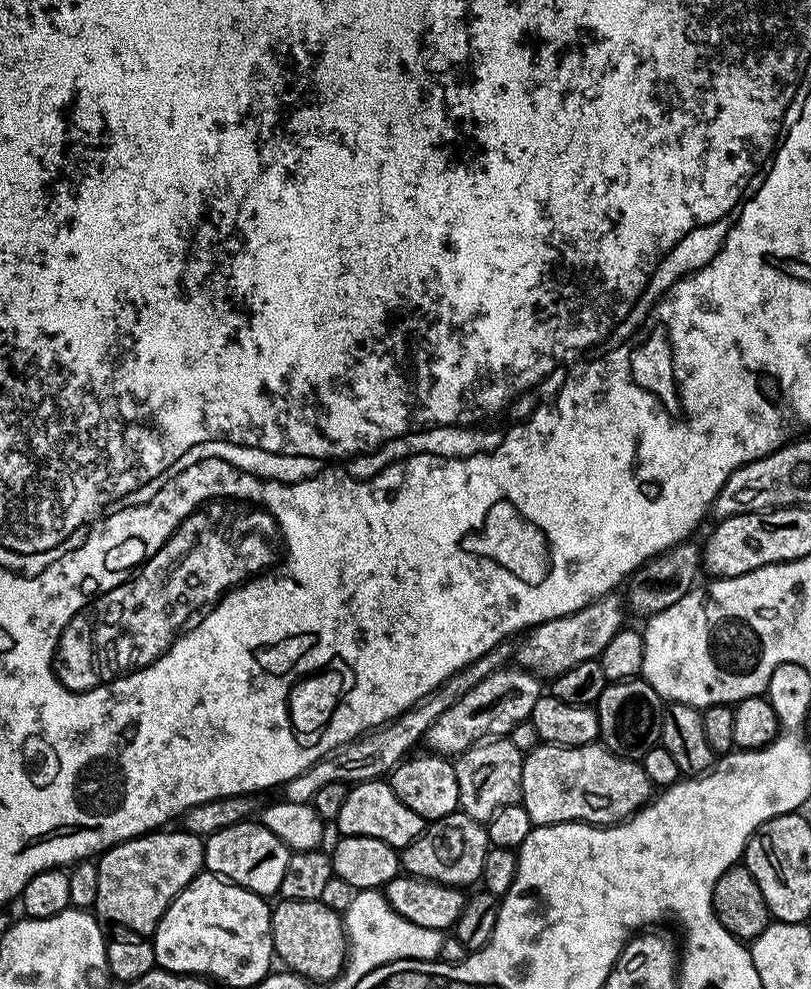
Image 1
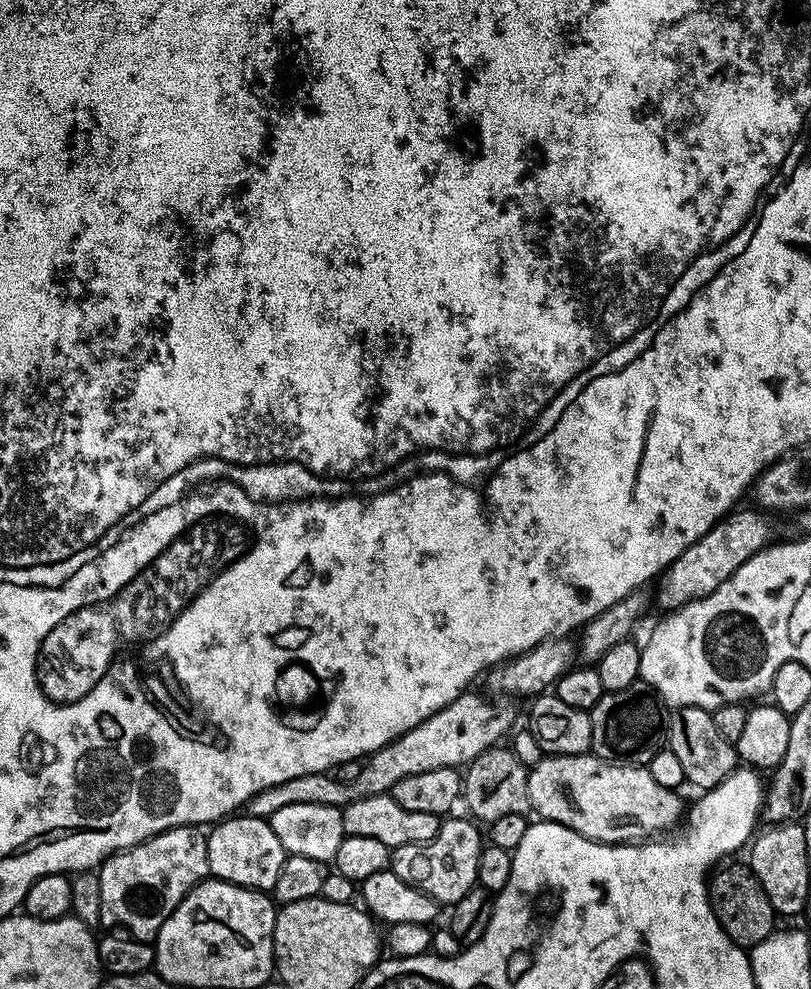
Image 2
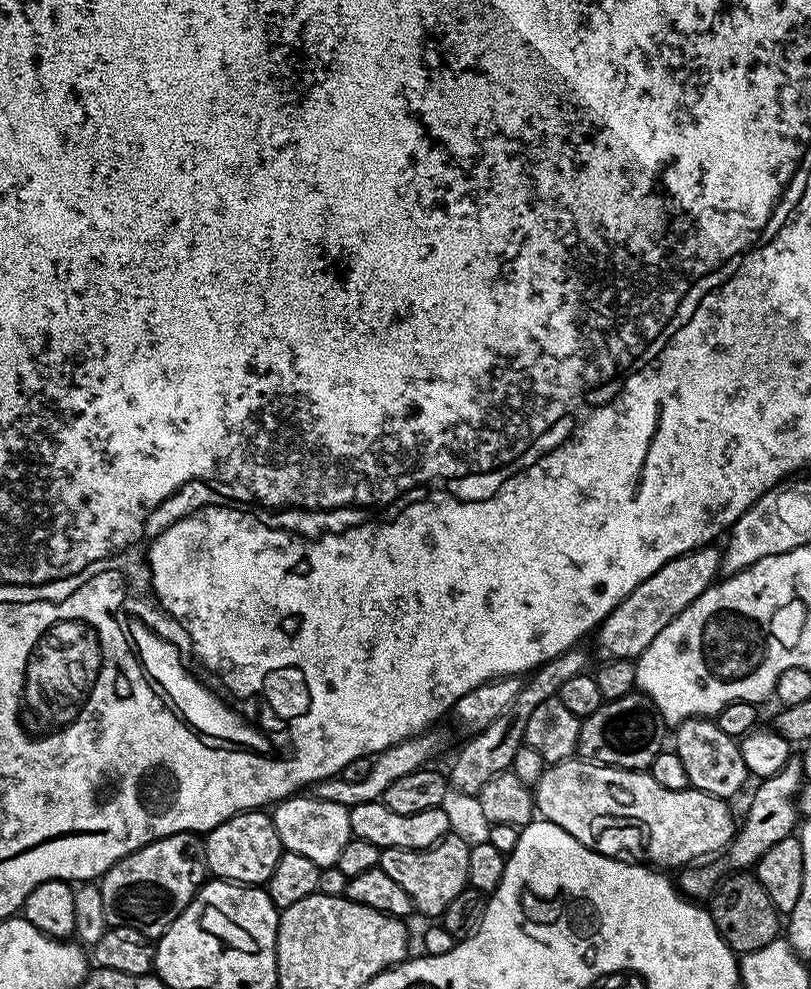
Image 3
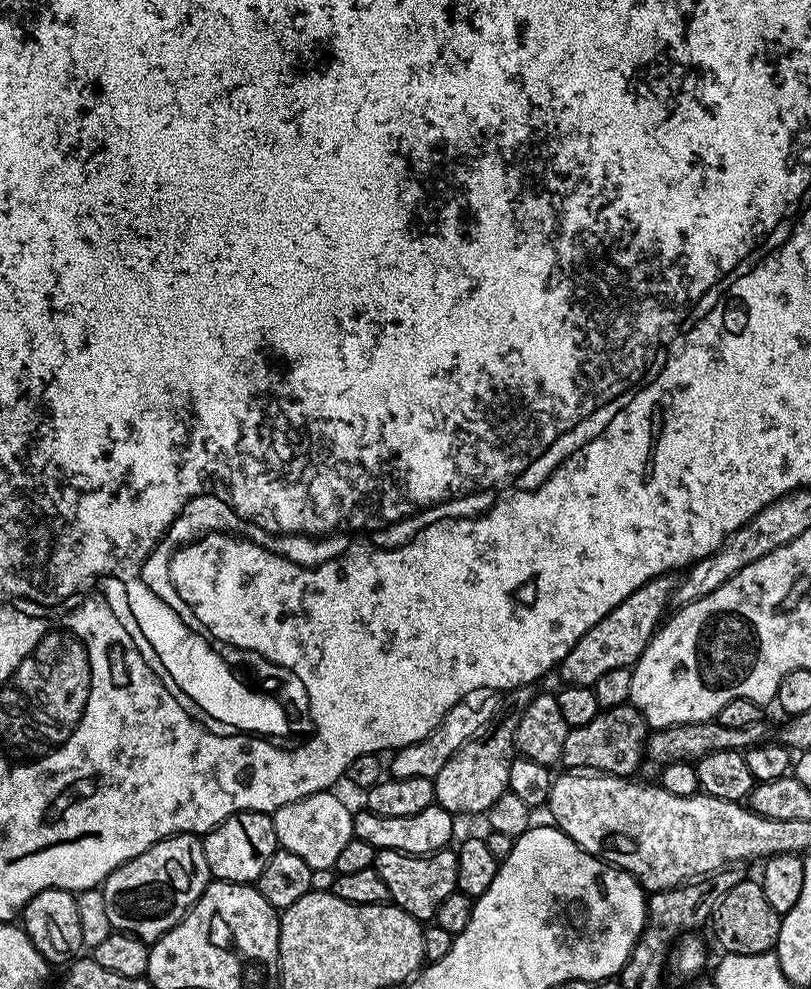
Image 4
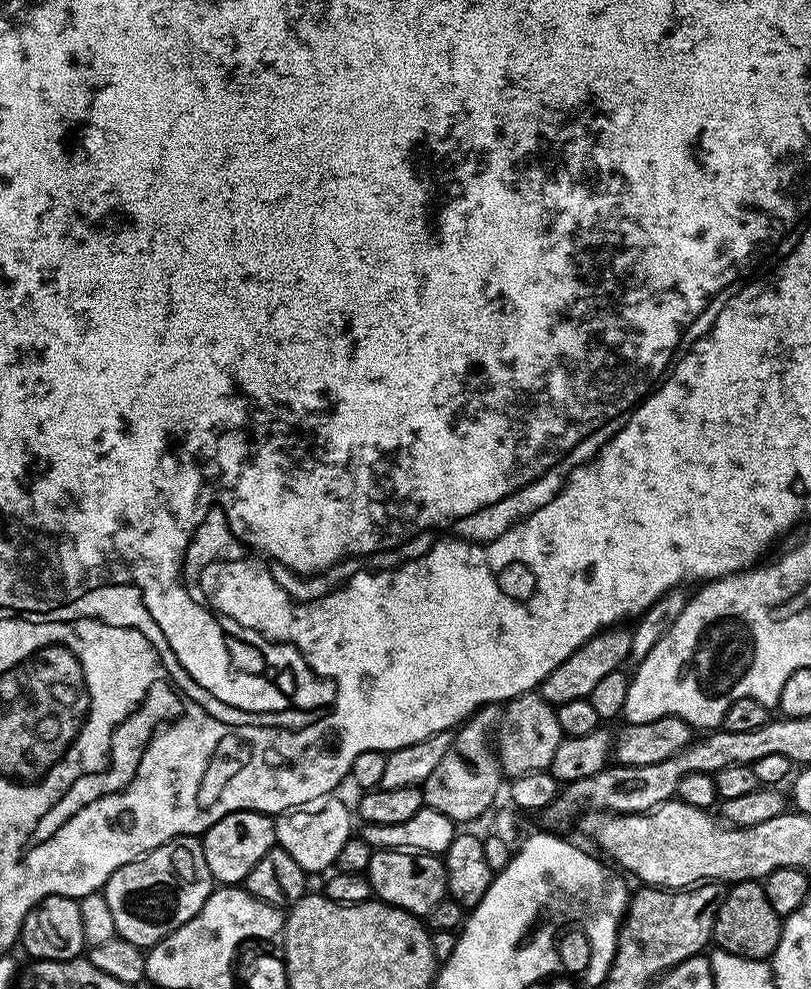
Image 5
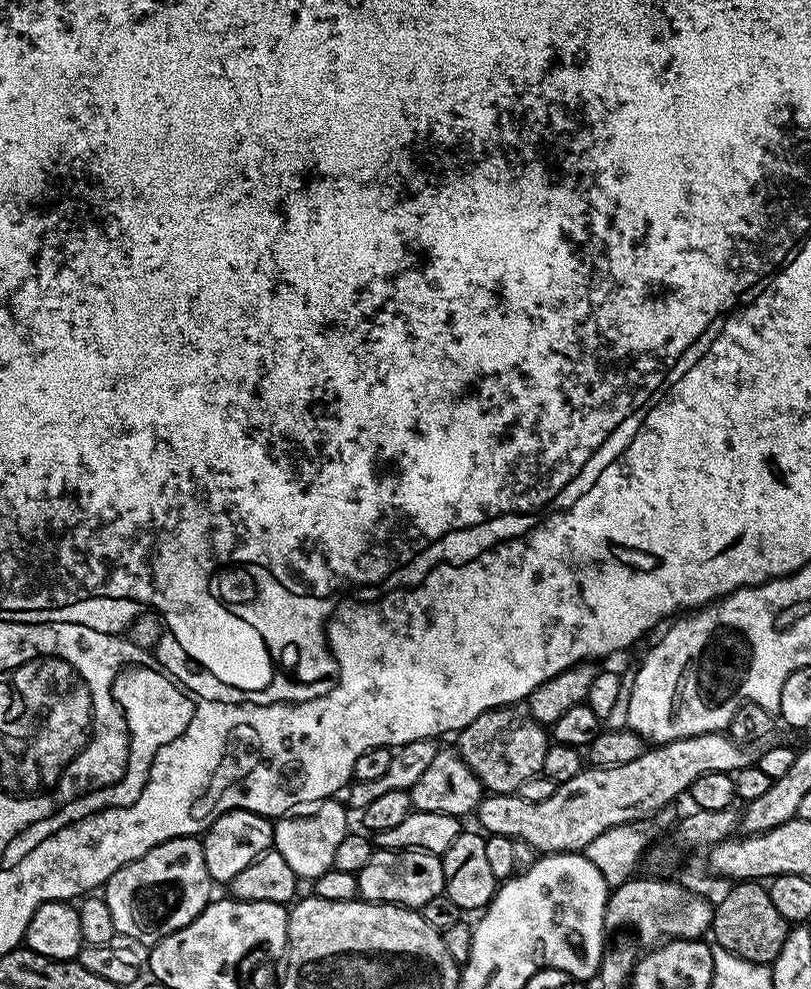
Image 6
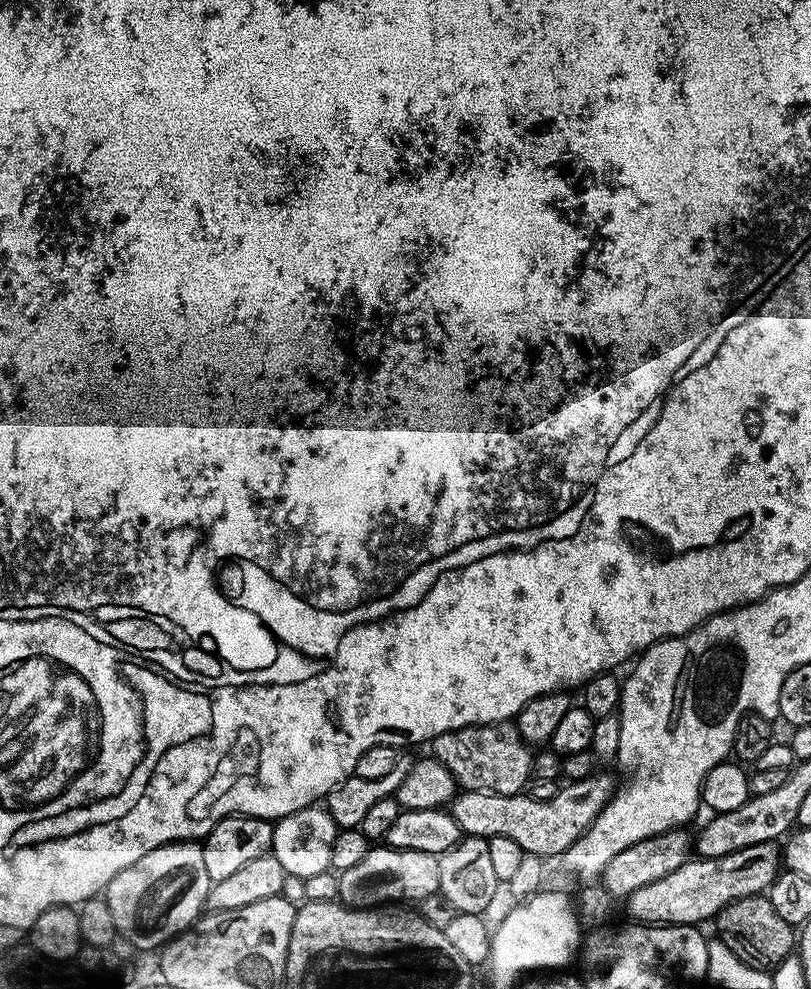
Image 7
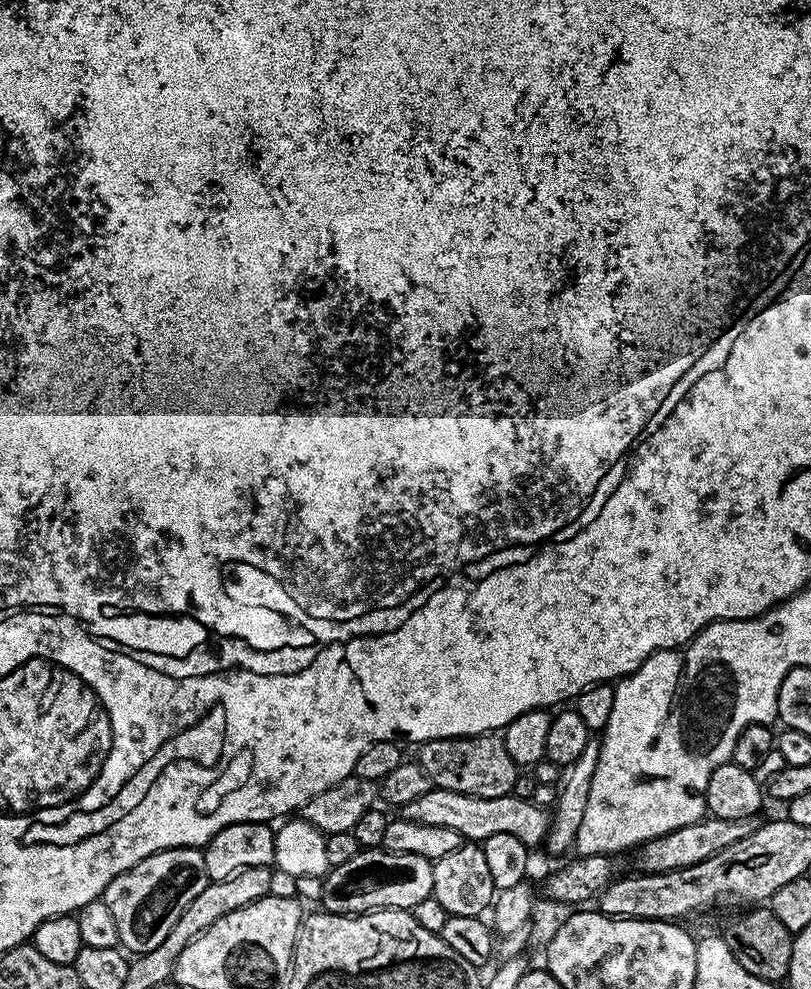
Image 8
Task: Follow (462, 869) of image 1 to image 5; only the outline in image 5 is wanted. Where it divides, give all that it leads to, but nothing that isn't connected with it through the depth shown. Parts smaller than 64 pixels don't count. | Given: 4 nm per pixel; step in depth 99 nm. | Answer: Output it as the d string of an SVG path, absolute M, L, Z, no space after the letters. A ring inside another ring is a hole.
M382 848L373 851L367 878L372 895L381 904L400 908L417 918L427 918L438 902L446 899L448 883L443 859L430 852L414 852L402 848Z

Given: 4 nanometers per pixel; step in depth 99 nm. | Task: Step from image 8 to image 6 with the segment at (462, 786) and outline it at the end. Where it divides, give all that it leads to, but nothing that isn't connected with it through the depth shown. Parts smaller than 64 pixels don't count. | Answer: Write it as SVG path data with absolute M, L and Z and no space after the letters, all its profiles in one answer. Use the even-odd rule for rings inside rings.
M505 706L474 718L460 729L455 740L460 756L489 793L516 794L522 782L543 773L550 732L528 713L527 707Z

